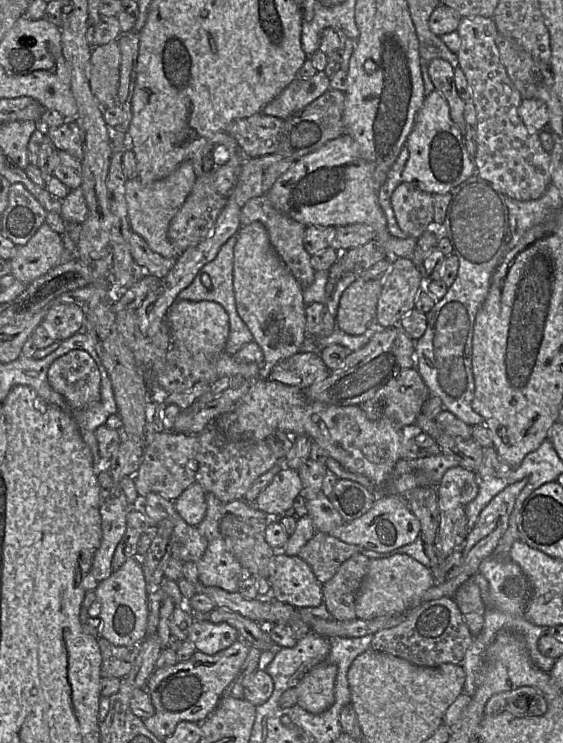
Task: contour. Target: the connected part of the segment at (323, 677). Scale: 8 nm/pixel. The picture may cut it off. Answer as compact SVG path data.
M322 662L314 666L296 685L297 704L312 714L320 714L335 702L337 666Z

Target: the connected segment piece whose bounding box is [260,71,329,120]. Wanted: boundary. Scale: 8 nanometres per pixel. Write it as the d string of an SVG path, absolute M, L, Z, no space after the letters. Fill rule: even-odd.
M317 71L311 78L296 77L260 113L287 119L302 110L329 89L329 78Z

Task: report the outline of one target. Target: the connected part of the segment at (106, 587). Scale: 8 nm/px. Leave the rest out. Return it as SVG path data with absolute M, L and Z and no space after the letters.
M128 558L119 569L113 570L108 578L99 583L95 592L101 605L99 613L101 618L100 636L117 646L139 644L147 636L148 621L147 583L141 558Z

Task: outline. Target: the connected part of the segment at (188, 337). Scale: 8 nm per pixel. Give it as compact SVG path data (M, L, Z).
M175 301L168 309L165 322L168 325L171 344L183 345L191 353L221 354L229 336L229 316L224 307L213 301Z

